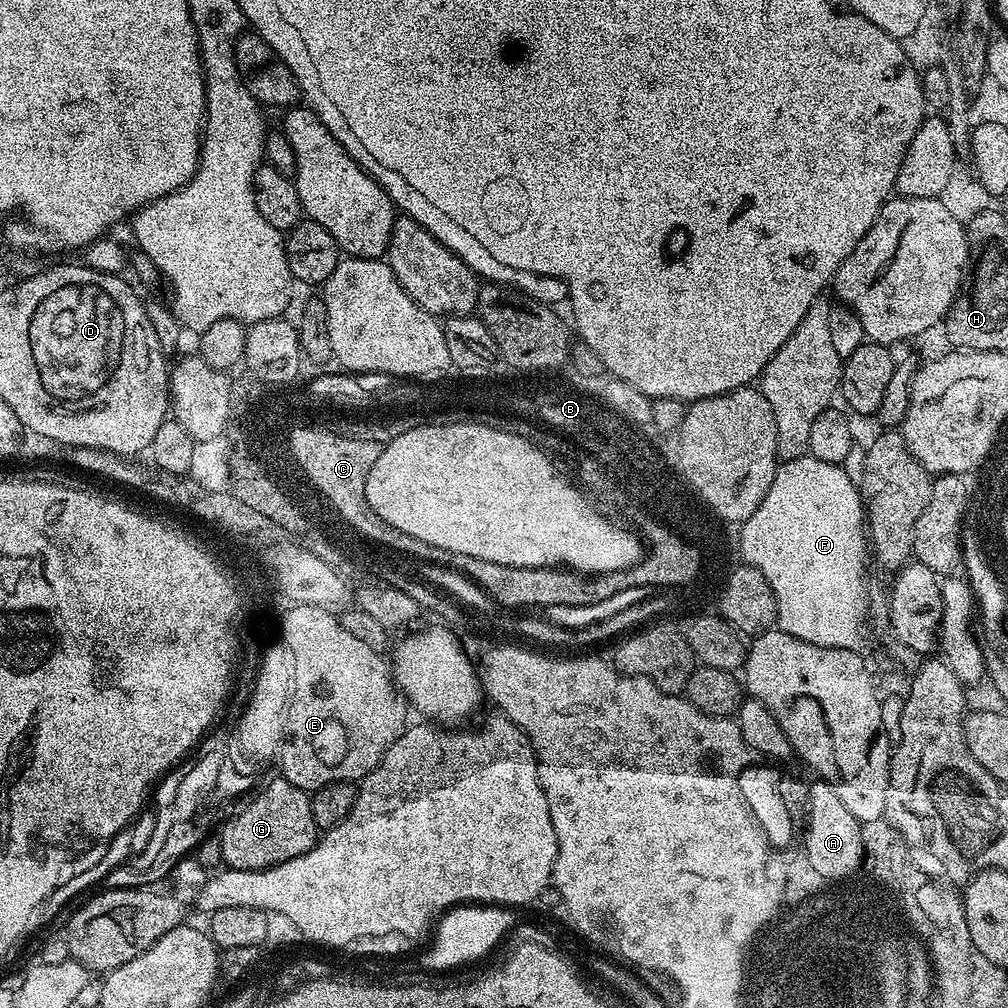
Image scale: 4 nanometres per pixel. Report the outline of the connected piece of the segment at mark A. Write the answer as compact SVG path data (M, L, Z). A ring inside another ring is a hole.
M813 779L808 788L808 830L804 834L802 854L812 858L811 865L820 869L826 877L844 882L851 867L855 867L860 853L866 849L866 832L858 818L846 810L842 798L825 780Z

